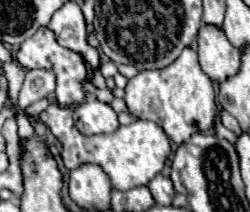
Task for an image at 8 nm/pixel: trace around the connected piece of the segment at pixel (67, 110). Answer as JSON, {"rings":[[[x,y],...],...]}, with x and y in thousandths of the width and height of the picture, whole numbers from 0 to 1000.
{"rings":[[[200,491],[176,528],[152,538],[152,575],[184,585],[200,623],[240,660],[248,679],[248,755],[272,802],[296,802],[328,774],[392,774],[440,840],[448,887],[464,896],[520,896],[544,877],[584,877],[648,792],[680,726],[680,660],[656,632],[656,613],[592,566],[544,566],[536,585],[480,594],[448,632],[384,632],[384,642],[336,642],[296,594],[296,509],[288,500],[240,500]]]}

